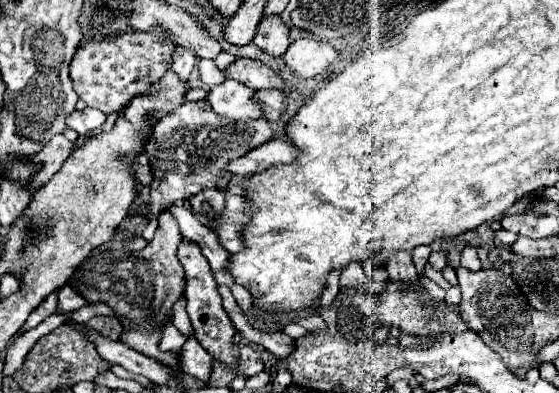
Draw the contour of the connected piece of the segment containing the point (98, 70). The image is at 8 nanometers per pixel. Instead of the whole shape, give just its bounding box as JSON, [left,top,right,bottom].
[71,28,175,116]

